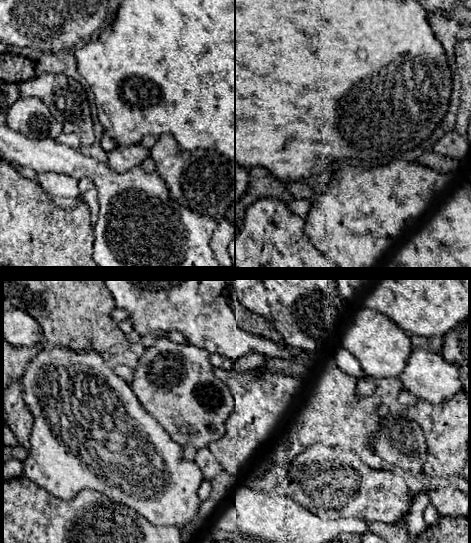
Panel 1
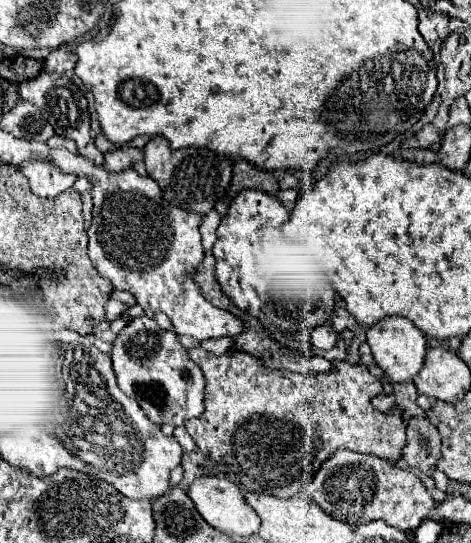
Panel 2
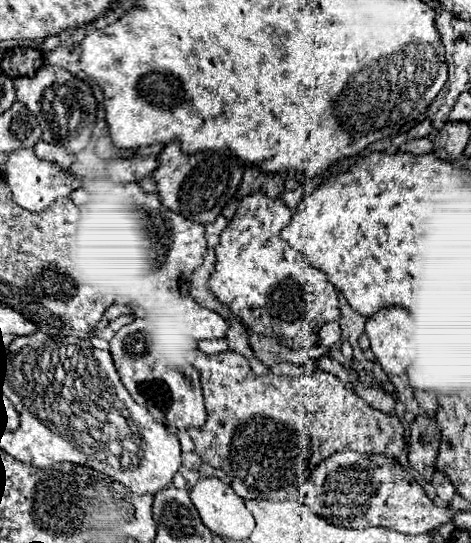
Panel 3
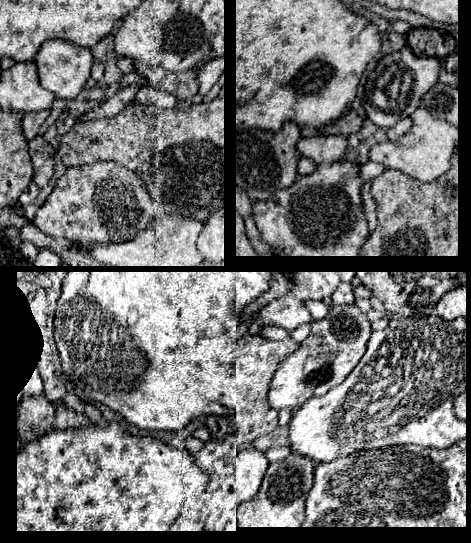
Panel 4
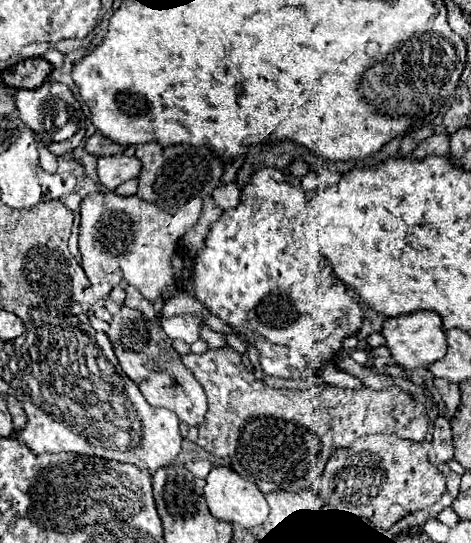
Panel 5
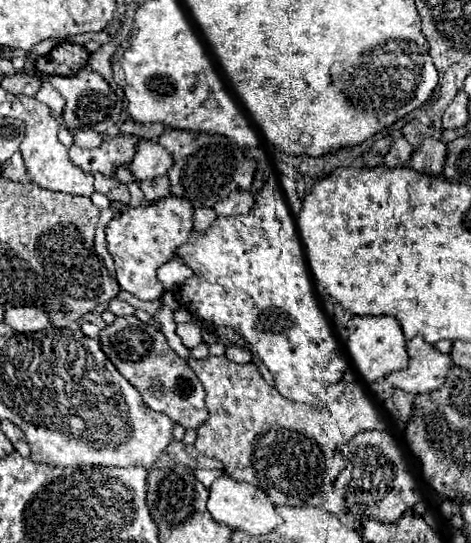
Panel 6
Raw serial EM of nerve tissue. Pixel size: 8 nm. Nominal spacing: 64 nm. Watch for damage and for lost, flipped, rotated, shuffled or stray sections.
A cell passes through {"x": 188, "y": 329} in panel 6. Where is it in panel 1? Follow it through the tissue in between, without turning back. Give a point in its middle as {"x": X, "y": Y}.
{"x": 156, "y": 255}

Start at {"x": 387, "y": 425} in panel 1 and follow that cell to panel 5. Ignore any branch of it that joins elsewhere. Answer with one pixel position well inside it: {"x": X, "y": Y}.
{"x": 443, "y": 435}

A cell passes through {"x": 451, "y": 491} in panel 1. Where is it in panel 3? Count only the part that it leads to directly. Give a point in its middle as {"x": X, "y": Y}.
{"x": 353, "y": 491}

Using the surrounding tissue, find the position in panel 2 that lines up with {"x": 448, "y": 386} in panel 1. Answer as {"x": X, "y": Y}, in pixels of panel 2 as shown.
{"x": 463, "y": 385}

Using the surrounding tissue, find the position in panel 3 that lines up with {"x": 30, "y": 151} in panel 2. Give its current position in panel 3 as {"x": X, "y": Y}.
{"x": 20, "y": 159}

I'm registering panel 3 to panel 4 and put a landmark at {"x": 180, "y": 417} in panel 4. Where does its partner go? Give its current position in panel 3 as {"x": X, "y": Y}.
{"x": 307, "y": 161}

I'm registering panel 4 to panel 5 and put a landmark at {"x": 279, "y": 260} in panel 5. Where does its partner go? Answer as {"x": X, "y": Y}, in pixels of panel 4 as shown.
{"x": 215, "y": 512}

